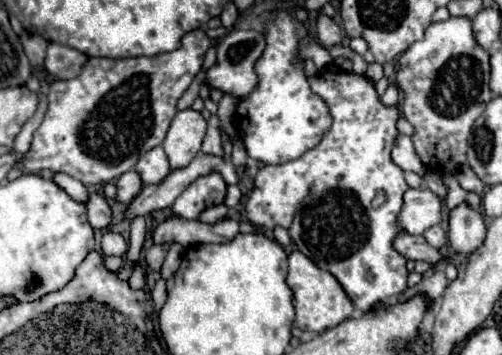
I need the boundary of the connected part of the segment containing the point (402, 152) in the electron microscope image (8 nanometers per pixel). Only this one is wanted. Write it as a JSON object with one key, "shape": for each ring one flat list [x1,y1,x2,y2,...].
{"shape":[[399,136,397,142,395,142,395,148,391,152,391,158,393,162,401,168,401,170,413,170,413,172,419,172,424,177,424,165,421,162,421,158,417,156,415,152,415,146,411,142,409,136]]}

